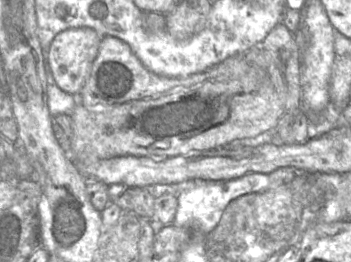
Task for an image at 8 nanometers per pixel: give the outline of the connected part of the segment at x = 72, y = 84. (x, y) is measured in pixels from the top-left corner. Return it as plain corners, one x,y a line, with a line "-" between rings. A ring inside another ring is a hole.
88,27
57,34
46,56
46,64
61,90
78,96
97,57
103,36

